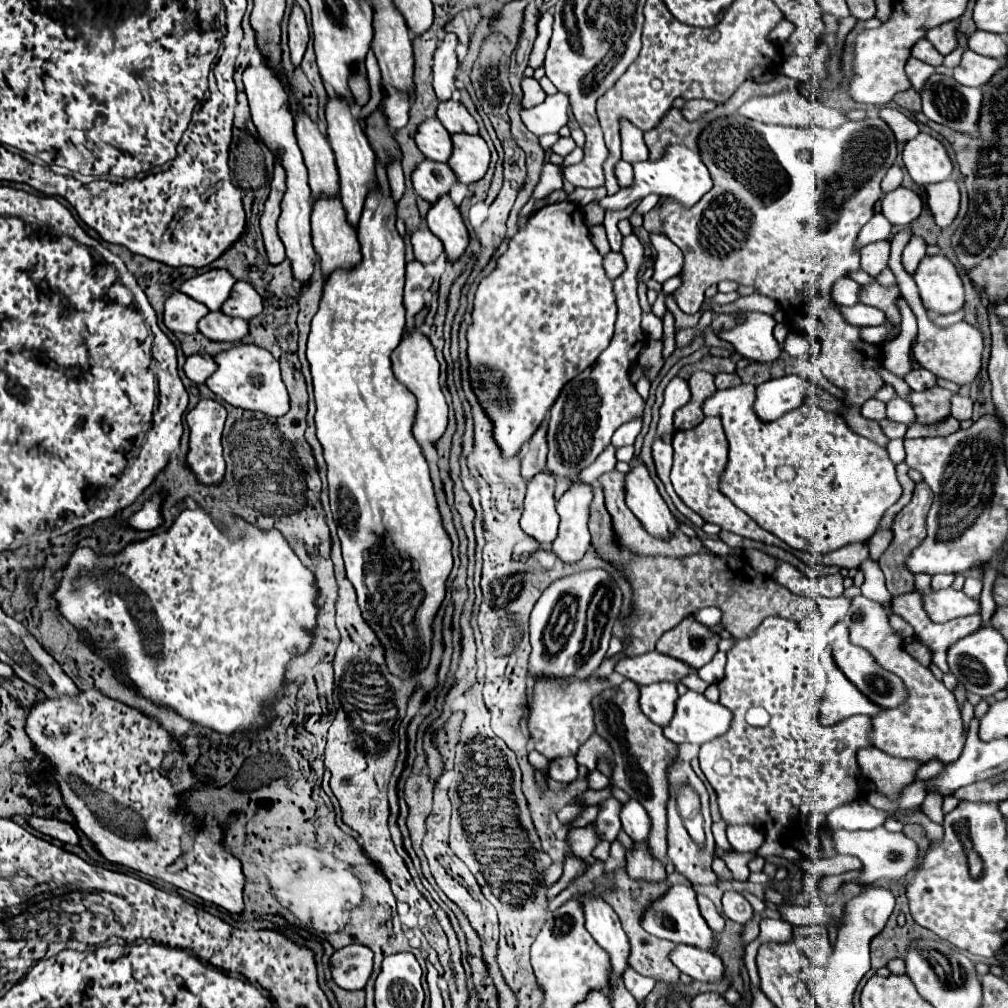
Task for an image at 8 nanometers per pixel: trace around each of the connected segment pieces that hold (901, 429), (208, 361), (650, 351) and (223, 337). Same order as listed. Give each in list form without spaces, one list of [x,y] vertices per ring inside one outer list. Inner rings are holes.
[[[882,419],[880,427],[888,435],[892,435],[892,433],[906,433],[906,429],[908,429],[904,423],[896,423],[896,421],[890,421],[890,419]]]
[[[194,353],[186,357],[184,373],[194,383],[204,383],[216,371],[216,363],[208,353]]]
[[[648,339],[646,345],[642,347],[640,355],[638,355],[638,363],[648,369],[648,379],[654,381],[656,375],[660,373],[662,365],[664,365],[664,359],[662,359],[662,339],[660,341],[654,341],[654,339]]]
[[[214,311],[198,321],[198,331],[212,341],[238,343],[248,333],[248,323],[244,319],[228,317],[222,311]]]

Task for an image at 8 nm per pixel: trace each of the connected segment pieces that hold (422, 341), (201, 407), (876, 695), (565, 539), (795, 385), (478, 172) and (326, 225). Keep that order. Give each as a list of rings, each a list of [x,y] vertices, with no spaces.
[[[412,329],[404,333],[400,345],[392,353],[392,371],[400,383],[404,383],[416,397],[418,409],[416,409],[416,421],[414,421],[414,437],[416,441],[430,441],[434,443],[440,439],[440,435],[446,431],[448,423],[448,403],[440,391],[440,367],[434,357],[434,347],[426,335],[422,335],[418,329]]]
[[[200,399],[198,405],[186,415],[186,423],[190,427],[190,449],[186,455],[188,467],[198,471],[198,481],[204,485],[222,485],[226,463],[222,457],[222,427],[226,421],[226,409],[214,399]]]
[[[832,627],[828,631],[828,645],[830,645],[832,657],[834,657],[836,665],[838,665],[838,669],[842,669],[844,677],[848,677],[852,681],[852,685],[856,685],[856,689],[860,689],[860,693],[864,693],[872,703],[882,705],[882,709],[892,709],[892,707],[900,705],[906,699],[906,689],[904,689],[902,681],[896,675],[892,677],[888,671],[878,667],[874,657],[870,653],[862,653],[860,647],[852,645],[848,641],[848,637],[840,633],[840,629],[842,627]]]
[[[574,483],[570,491],[562,495],[556,503],[556,513],[560,515],[558,537],[552,543],[552,553],[564,563],[578,563],[590,547],[588,533],[588,505],[592,501],[592,487],[584,483]]]
[[[786,375],[758,385],[754,401],[756,415],[760,421],[776,421],[806,401],[808,387],[810,383],[804,375]]]
[[[452,135],[454,153],[448,159],[450,169],[454,171],[460,183],[476,183],[480,181],[490,165],[490,149],[480,135]]]
[[[320,195],[318,199],[314,199],[314,205],[312,205],[312,241],[314,241],[314,249],[320,257],[322,273],[326,277],[334,269],[348,269],[360,261],[360,245],[356,239],[356,229],[348,223],[346,213],[344,213],[344,205],[342,205],[338,195],[336,197]]]

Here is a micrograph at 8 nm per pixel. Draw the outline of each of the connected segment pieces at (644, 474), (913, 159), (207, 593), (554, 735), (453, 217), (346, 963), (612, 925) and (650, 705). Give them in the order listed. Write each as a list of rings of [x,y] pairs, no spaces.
[[[642,461],[634,463],[626,475],[626,505],[650,535],[668,537],[676,531],[676,519]]]
[[[918,133],[904,145],[902,159],[918,185],[938,183],[952,175],[952,161],[944,145],[926,133]]]
[[[196,507],[196,509],[186,509],[182,511],[172,527],[164,533],[156,533],[150,539],[142,543],[132,543],[128,545],[122,553],[118,555],[94,555],[90,547],[76,549],[74,555],[70,557],[70,563],[62,571],[62,579],[54,591],[54,599],[60,603],[60,613],[78,629],[82,629],[92,641],[96,641],[100,655],[106,659],[116,659],[116,655],[124,655],[122,663],[118,665],[118,671],[124,673],[130,681],[132,687],[142,693],[142,697],[152,699],[158,705],[166,705],[176,709],[184,719],[200,723],[204,727],[210,727],[218,733],[232,735],[238,729],[240,731],[252,731],[260,727],[268,727],[268,719],[264,717],[264,703],[276,701],[276,693],[284,687],[284,667],[292,659],[288,653],[290,647],[296,647],[296,651],[302,655],[304,651],[310,649],[312,641],[312,629],[316,625],[316,587],[314,587],[314,575],[308,571],[296,553],[290,549],[290,545],[284,541],[284,537],[278,531],[260,531],[254,525],[248,525],[236,517],[236,529],[244,531],[246,537],[240,541],[230,541],[232,529],[222,529],[216,521],[210,519],[210,515]]]
[[[540,677],[536,681],[536,693],[530,703],[528,715],[528,731],[530,737],[536,739],[536,751],[540,751],[548,761],[556,757],[568,757],[578,751],[582,743],[594,733],[592,725],[592,707],[590,701],[602,689],[612,687],[608,681],[588,677],[586,681],[554,681],[548,677]]]
[[[450,195],[440,197],[440,201],[430,207],[426,221],[430,231],[444,243],[448,259],[458,259],[468,245],[468,231]]]
[[[348,945],[334,951],[330,957],[332,981],[346,991],[364,989],[372,973],[372,955],[364,945]]]
[[[580,895],[580,903],[586,917],[586,929],[600,943],[600,947],[604,947],[610,953],[614,973],[622,975],[628,967],[630,945],[618,915],[602,897]]]
[[[652,683],[640,689],[640,709],[656,725],[664,727],[676,709],[676,683]]]

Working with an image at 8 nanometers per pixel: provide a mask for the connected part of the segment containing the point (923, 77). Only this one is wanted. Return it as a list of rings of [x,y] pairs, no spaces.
[[[910,57],[908,65],[906,65],[906,73],[908,73],[908,77],[910,77],[912,87],[916,89],[916,93],[922,93],[926,81],[934,75],[934,67],[926,65],[926,63],[920,63],[914,57]]]

